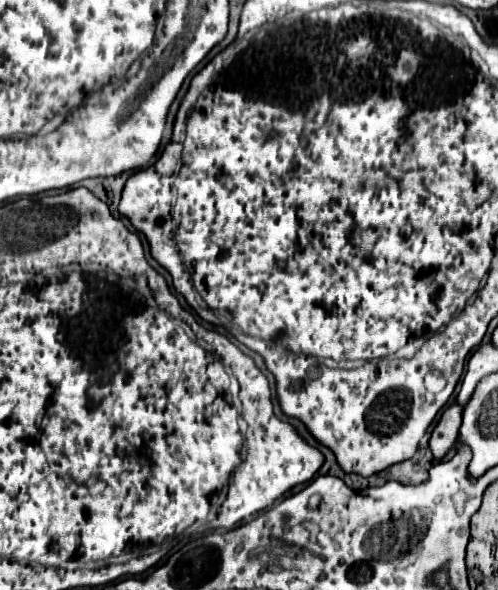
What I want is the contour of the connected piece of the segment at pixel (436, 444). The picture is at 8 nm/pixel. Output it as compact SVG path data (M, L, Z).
M454 403L442 413L442 417L432 433L432 439L430 439L430 449L436 459L444 457L448 453L448 449L456 443L456 435L460 431L460 423L462 423L462 411L464 411L462 405Z

